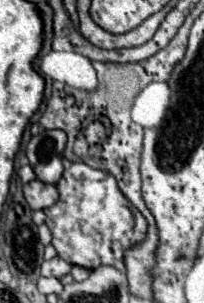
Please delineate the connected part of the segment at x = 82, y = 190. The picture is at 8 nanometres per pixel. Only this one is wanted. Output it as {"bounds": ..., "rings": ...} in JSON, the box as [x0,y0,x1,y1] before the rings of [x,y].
{"bounds":[46,161,134,269],"rings":[[[82,161],[72,163],[56,183],[60,199],[48,207],[46,225],[52,231],[52,245],[60,259],[70,265],[98,269],[100,265],[116,267],[124,261],[124,253],[134,247],[134,215],[130,201],[124,197],[116,181],[108,181],[110,173],[94,169]]]}

